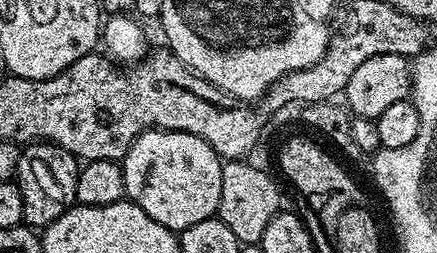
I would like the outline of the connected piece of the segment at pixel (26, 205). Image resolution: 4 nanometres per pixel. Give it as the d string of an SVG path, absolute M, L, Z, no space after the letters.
M32 142L20 151L17 183L23 199L23 218L28 225L49 225L75 204L80 167L80 161L72 152L56 144Z

